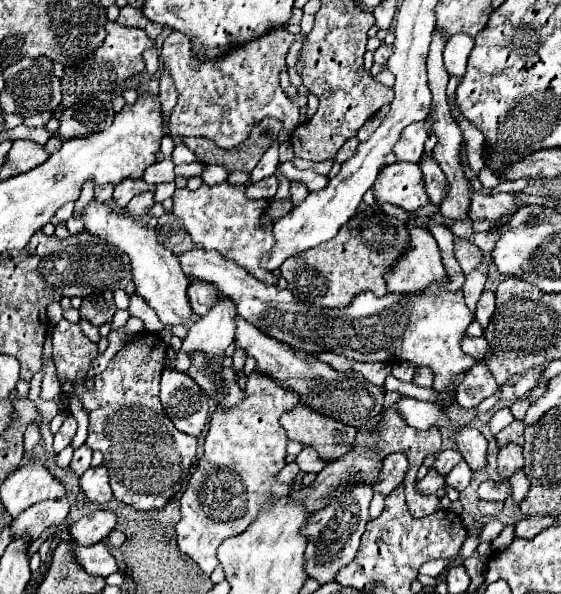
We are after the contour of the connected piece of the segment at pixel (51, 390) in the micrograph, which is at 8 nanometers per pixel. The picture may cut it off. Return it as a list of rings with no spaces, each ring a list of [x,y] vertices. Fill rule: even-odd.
[[[50,357],[48,363],[46,363],[46,367],[44,367],[42,393],[40,393],[40,397],[42,397],[44,401],[52,401],[52,399],[56,399],[60,393],[62,393],[62,389],[60,389],[60,383],[58,383],[58,379],[56,379],[56,367],[54,367],[52,357]]]

